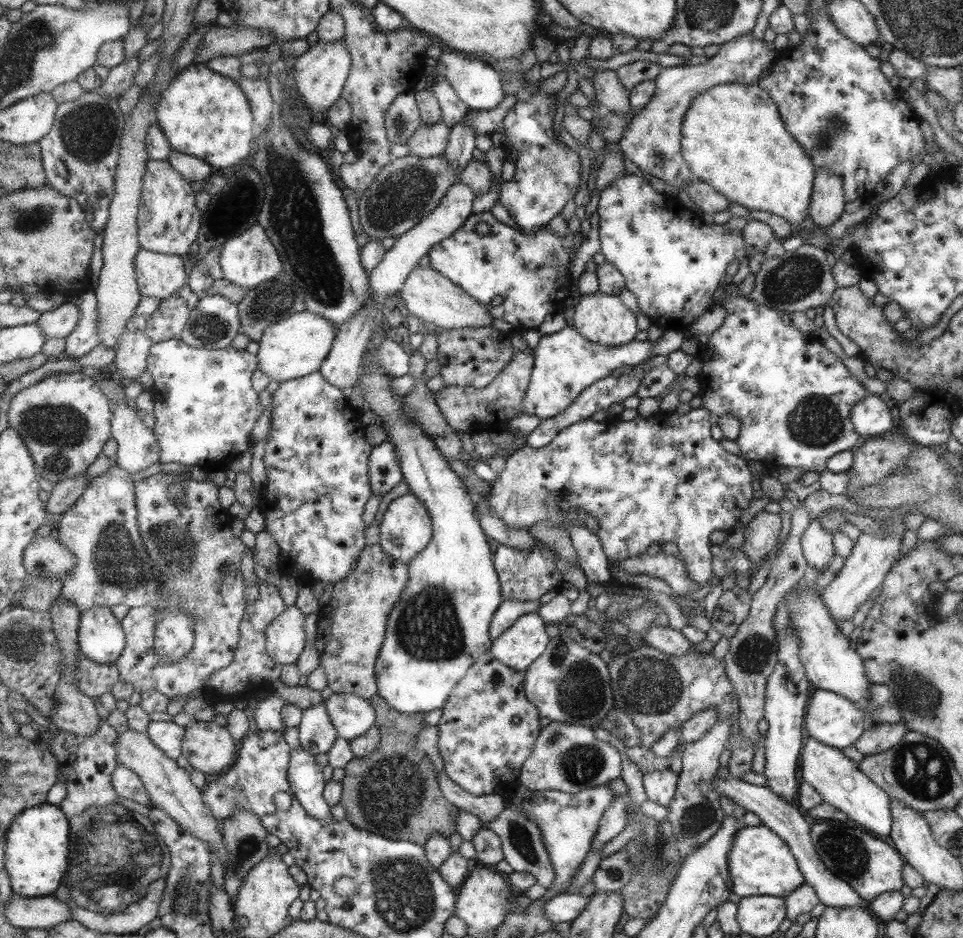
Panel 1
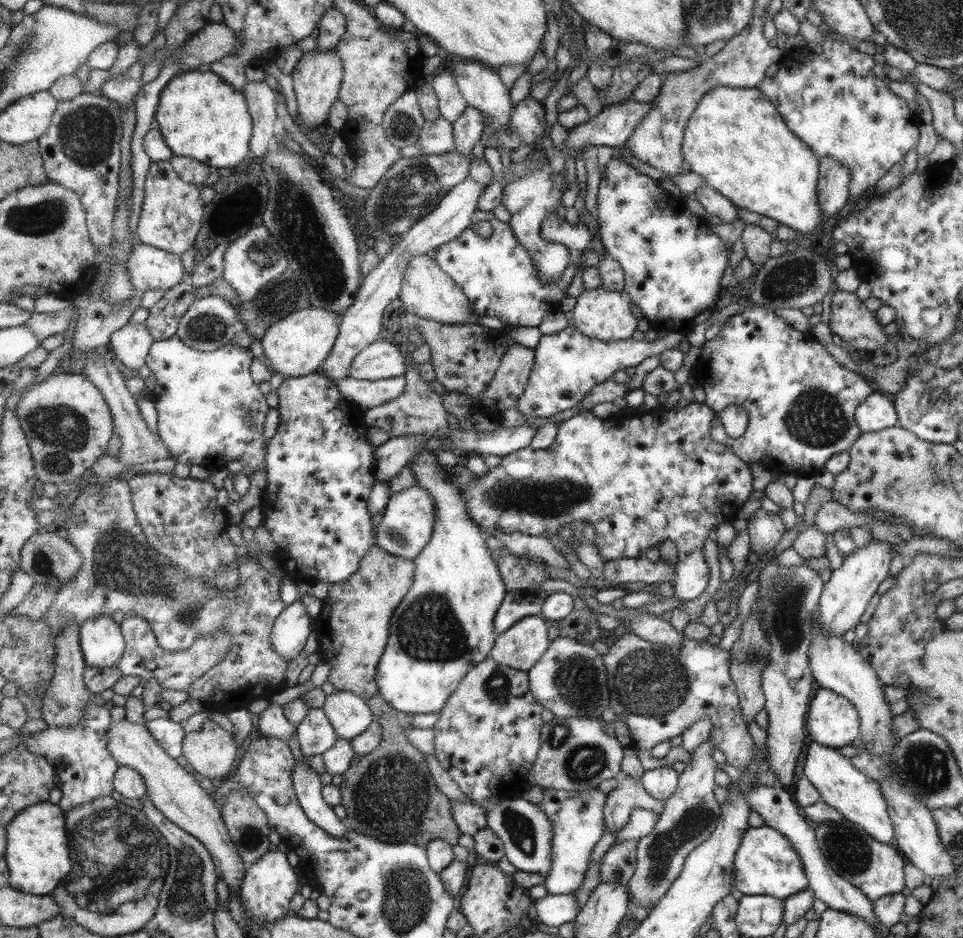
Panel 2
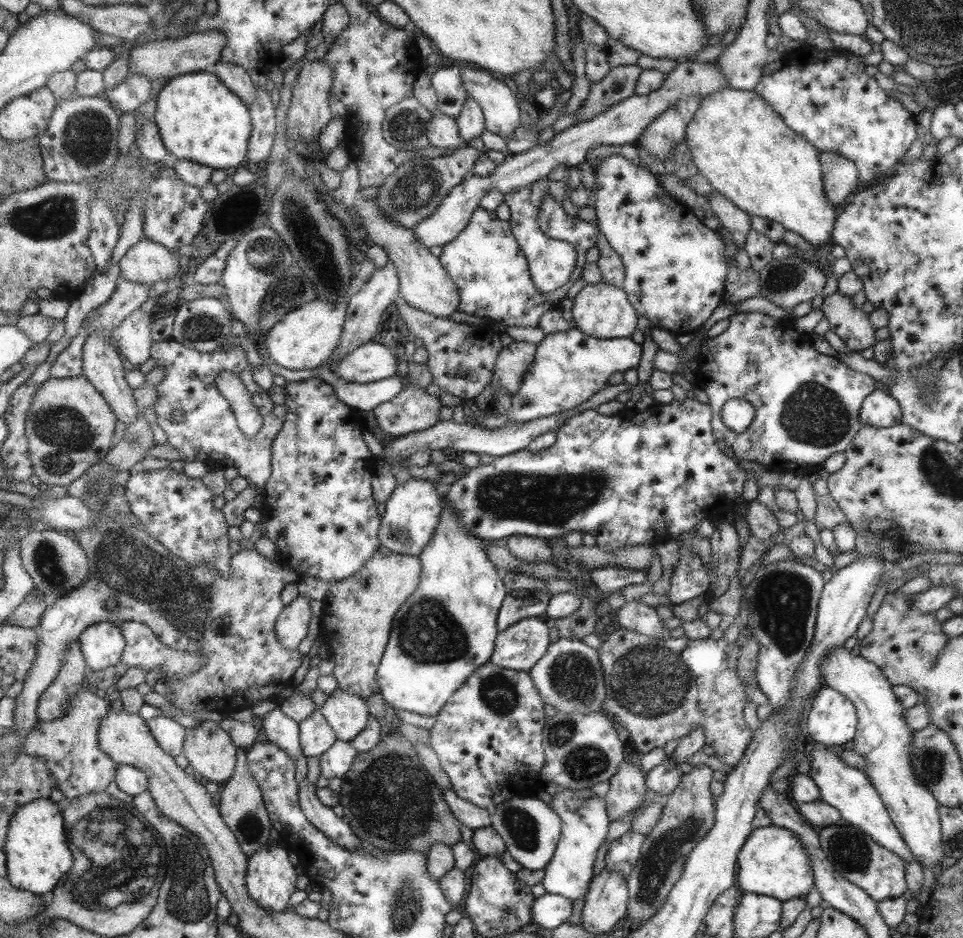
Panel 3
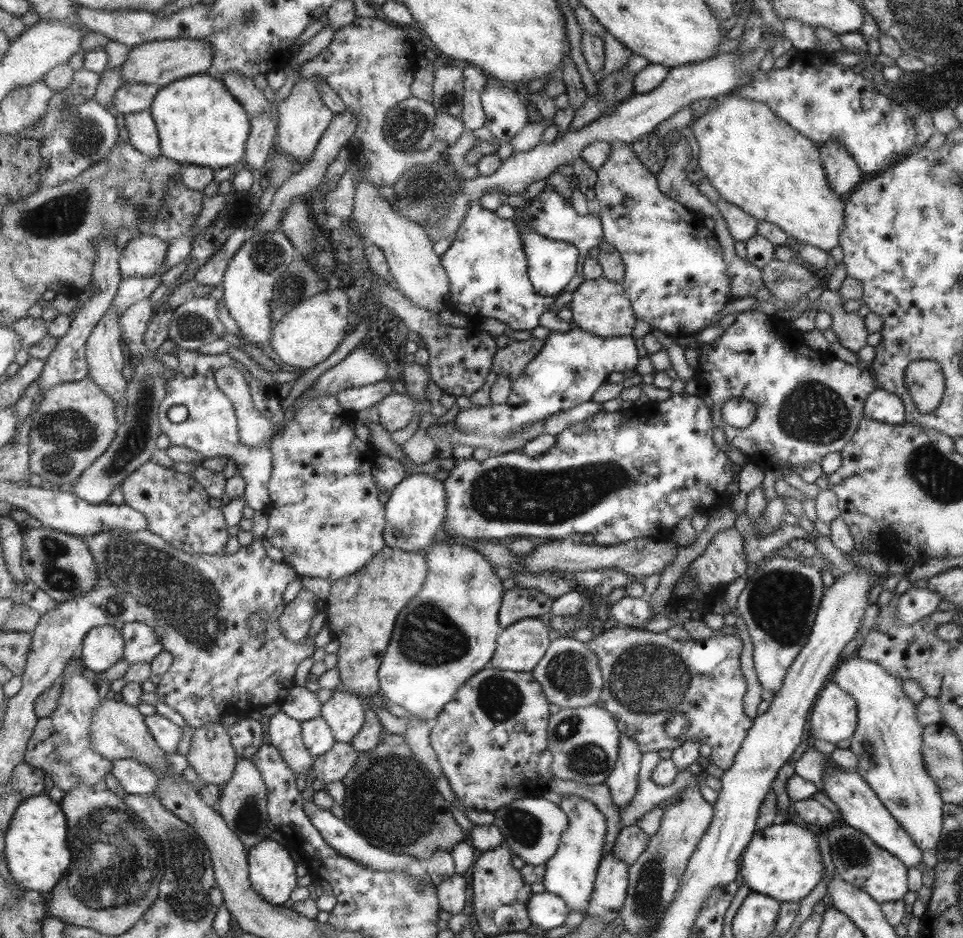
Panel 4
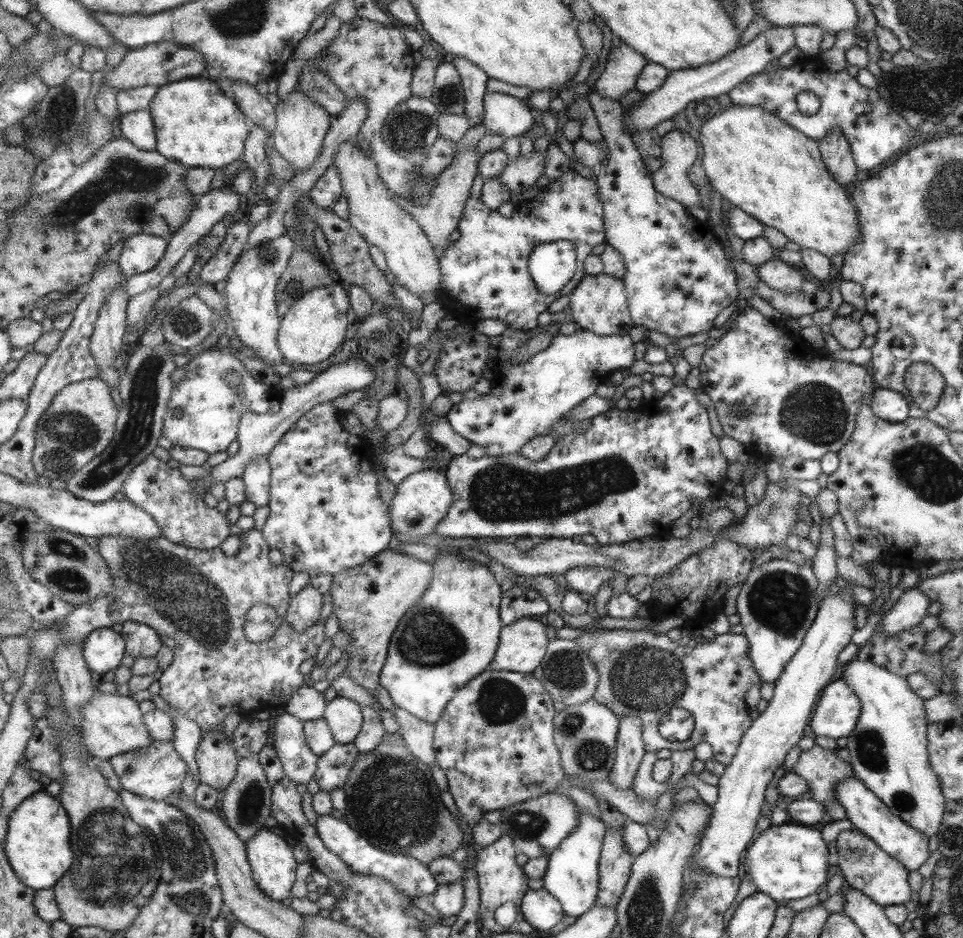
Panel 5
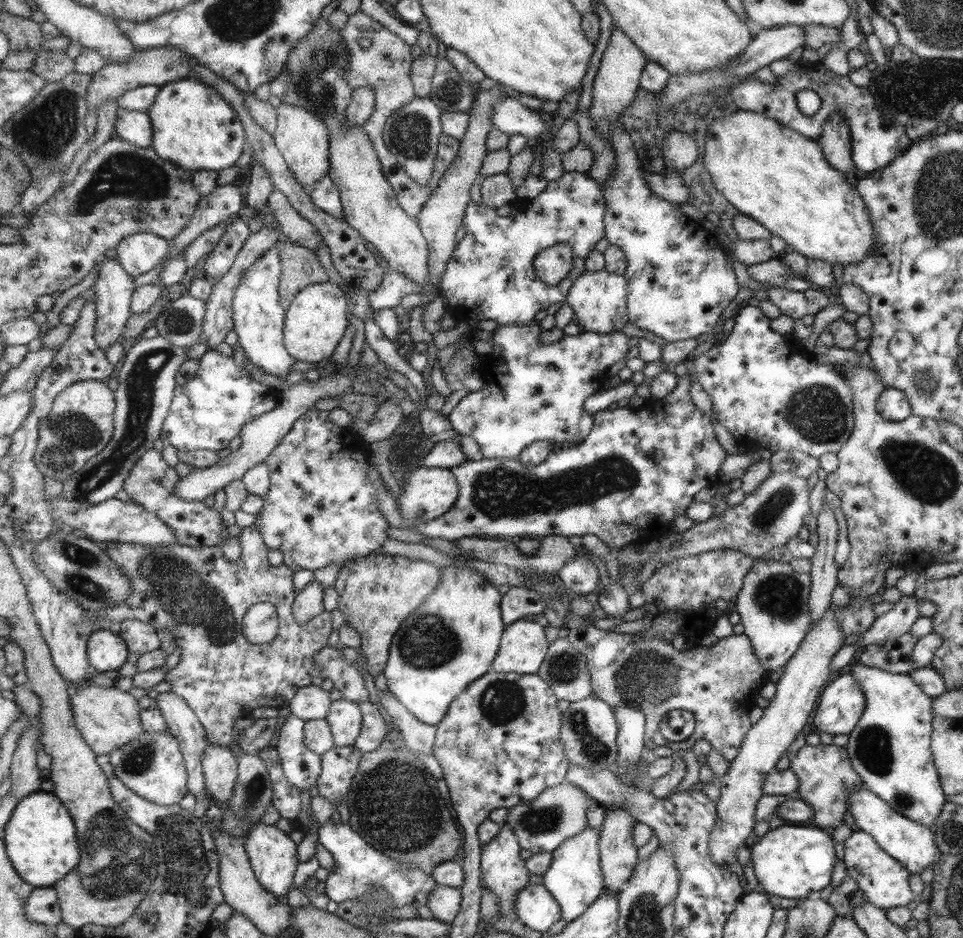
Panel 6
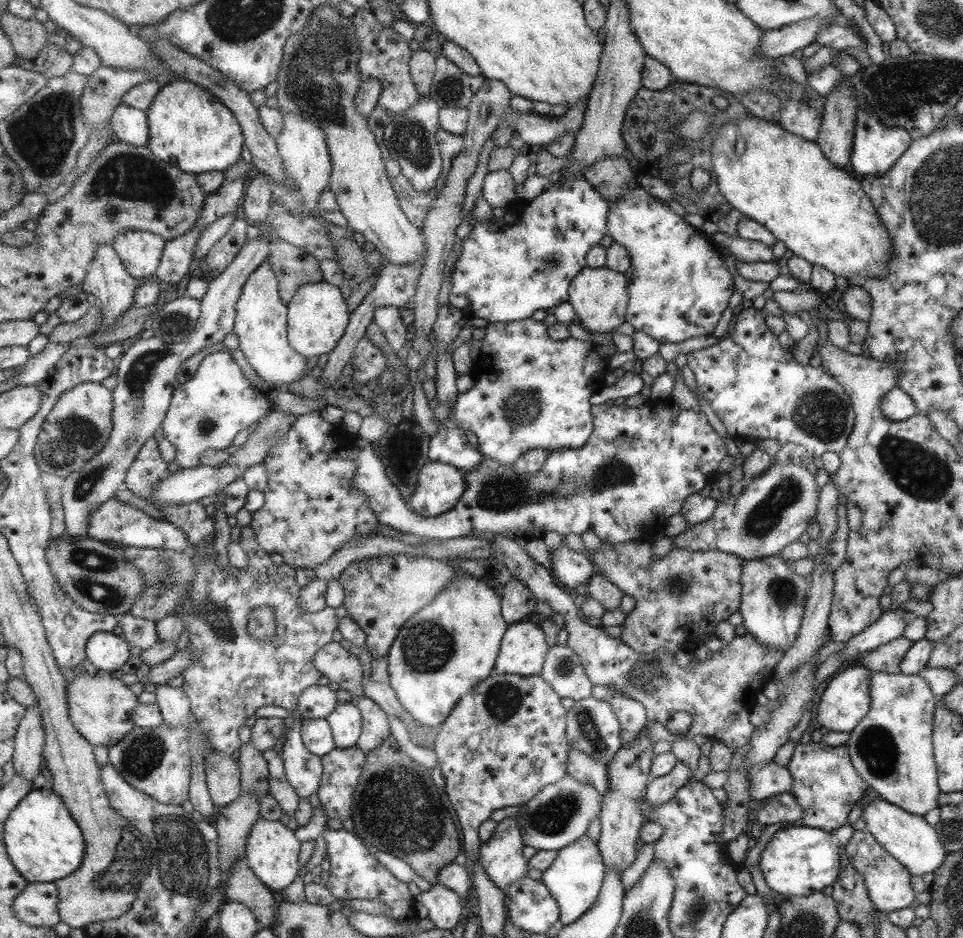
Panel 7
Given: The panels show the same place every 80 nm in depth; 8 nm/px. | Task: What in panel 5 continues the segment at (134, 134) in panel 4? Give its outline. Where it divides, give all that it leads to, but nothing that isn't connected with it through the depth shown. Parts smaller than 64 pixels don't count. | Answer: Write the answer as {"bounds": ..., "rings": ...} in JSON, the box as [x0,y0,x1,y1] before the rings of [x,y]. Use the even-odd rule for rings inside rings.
{"bounds":[119,108,158,152],"rings":[[[150,108],[121,114],[119,127],[121,136],[130,140],[137,148],[149,152],[158,150],[158,132]]]}

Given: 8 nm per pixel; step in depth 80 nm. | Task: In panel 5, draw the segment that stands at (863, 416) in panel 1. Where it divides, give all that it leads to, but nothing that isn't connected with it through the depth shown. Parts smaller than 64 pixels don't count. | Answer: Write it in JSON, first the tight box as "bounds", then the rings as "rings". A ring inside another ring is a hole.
{"bounds":[870,388,909,423],"rings":[[[875,388],[875,394],[870,404],[871,413],[883,421],[904,423],[909,419],[909,404],[902,394],[894,389]]]}

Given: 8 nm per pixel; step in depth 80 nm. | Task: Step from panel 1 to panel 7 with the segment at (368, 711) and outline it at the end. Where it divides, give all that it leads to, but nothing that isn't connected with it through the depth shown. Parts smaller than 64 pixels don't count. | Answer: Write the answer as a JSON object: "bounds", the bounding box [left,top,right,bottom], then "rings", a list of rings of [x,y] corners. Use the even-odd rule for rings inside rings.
{"bounds":[327,701,364,749],"rings":[[[355,701],[338,704],[327,720],[332,726],[337,749],[357,747],[364,722]]]}

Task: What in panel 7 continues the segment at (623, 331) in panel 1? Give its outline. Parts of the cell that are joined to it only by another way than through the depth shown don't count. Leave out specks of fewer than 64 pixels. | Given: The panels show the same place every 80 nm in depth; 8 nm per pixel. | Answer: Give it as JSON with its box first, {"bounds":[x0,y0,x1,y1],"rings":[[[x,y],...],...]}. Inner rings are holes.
{"bounds":[569,267,630,333],"rings":[[[587,267],[575,277],[570,288],[569,303],[577,311],[580,323],[593,333],[607,333],[627,321],[630,304],[630,281],[625,273],[614,269]]]}

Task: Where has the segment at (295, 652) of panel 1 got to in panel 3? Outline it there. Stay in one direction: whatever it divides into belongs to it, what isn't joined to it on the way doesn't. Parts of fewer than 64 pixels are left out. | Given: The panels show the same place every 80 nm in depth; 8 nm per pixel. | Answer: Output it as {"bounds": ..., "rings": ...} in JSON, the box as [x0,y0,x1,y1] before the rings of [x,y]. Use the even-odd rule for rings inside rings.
{"bounds":[276,595,314,650],"rings":[[[299,595],[279,615],[276,628],[278,639],[285,648],[297,650],[299,644],[307,638],[314,616],[310,600],[310,597]]]}

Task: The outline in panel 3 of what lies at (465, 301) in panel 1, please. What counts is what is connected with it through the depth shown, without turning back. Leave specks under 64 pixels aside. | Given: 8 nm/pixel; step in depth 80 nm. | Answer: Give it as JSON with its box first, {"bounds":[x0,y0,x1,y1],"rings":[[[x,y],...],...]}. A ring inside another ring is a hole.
{"bounds":[357,199,462,318],"rings":[[[376,199],[357,201],[359,216],[363,218],[368,240],[382,246],[398,268],[401,279],[400,296],[411,306],[438,316],[439,318],[451,318],[455,312],[460,310],[462,301],[460,290],[450,272],[444,267],[442,260],[429,252],[426,246],[418,241],[414,228],[405,228],[390,220],[378,207]]]}

